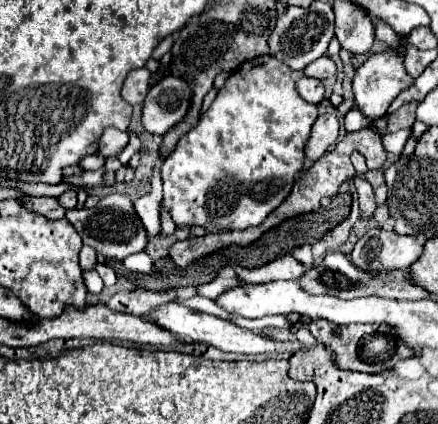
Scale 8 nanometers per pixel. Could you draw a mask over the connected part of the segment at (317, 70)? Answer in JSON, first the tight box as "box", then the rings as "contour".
{"box":[303,57,337,79],"contour":[[[323,57],[315,63],[311,63],[307,69],[303,69],[303,73],[307,77],[315,77],[315,79],[327,79],[327,77],[333,77],[337,73],[337,67],[335,67],[335,61],[331,57]]]}

